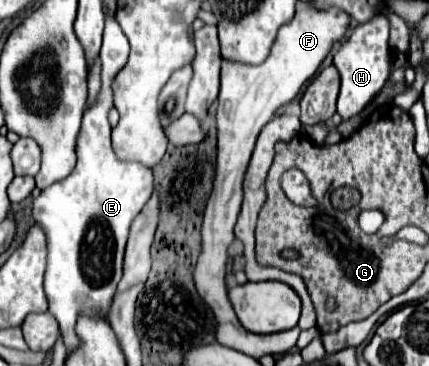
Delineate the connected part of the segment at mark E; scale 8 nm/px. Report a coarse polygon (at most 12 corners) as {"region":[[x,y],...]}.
{"region":[[106,17],[102,93],[78,163],[34,199],[48,311],[66,349],[108,315],[152,171],[110,145],[128,39]]}

